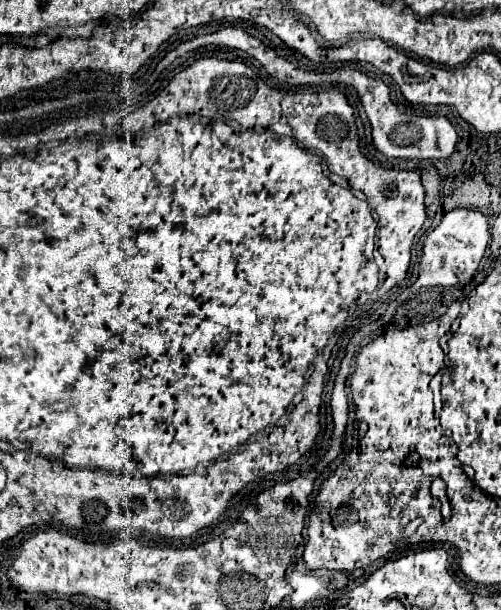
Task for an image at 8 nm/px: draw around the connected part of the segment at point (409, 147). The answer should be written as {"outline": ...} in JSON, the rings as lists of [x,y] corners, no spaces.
{"outline":[[[341,68],[335,70],[335,80],[339,82],[349,82],[365,108],[365,114],[371,122],[371,136],[373,136],[373,146],[385,154],[387,158],[405,158],[419,160],[446,159],[453,154],[455,144],[457,144],[457,132],[451,126],[447,118],[425,118],[425,116],[405,116],[401,114],[389,98],[389,88],[381,80],[373,80],[355,68]]]}

